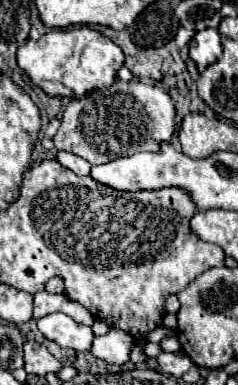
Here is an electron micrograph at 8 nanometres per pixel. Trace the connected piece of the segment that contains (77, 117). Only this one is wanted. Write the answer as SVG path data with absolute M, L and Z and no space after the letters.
M116 78L110 88L94 90L82 98L72 98L64 110L62 124L54 136L54 146L86 158L90 164L106 164L120 156L136 152L156 152L162 140L174 134L174 104L172 98L158 86L148 86L138 80L124 82Z

